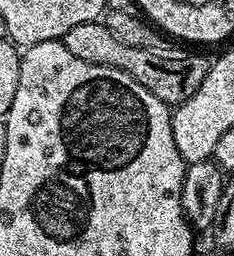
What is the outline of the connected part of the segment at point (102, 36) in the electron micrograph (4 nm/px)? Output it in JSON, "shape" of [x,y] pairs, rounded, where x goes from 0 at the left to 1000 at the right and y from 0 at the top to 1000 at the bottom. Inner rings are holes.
{"shape":[[[427,78],[350,86],[350,102],[316,102],[303,117],[282,117],[265,148],[265,168],[299,211],[329,227],[350,227],[350,242],[402,242],[419,258],[470,258],[556,289],[573,320],[624,336],[658,383],[675,383],[722,414],[748,414],[795,398],[863,336],[863,305],[880,305],[897,262],[893,223],[872,219],[786,219],[756,211],[744,227],[675,227],[675,211],[641,211],[628,195],[585,195],[573,180],[521,180],[470,117]]]}

